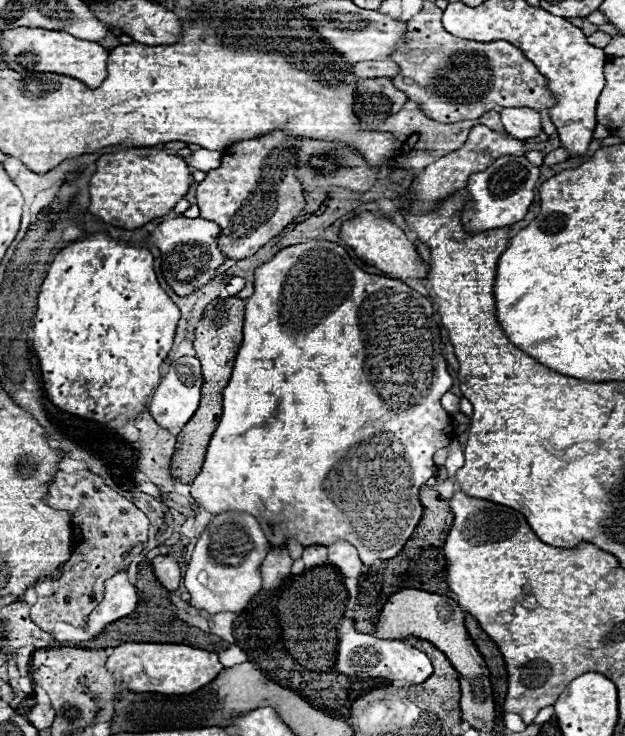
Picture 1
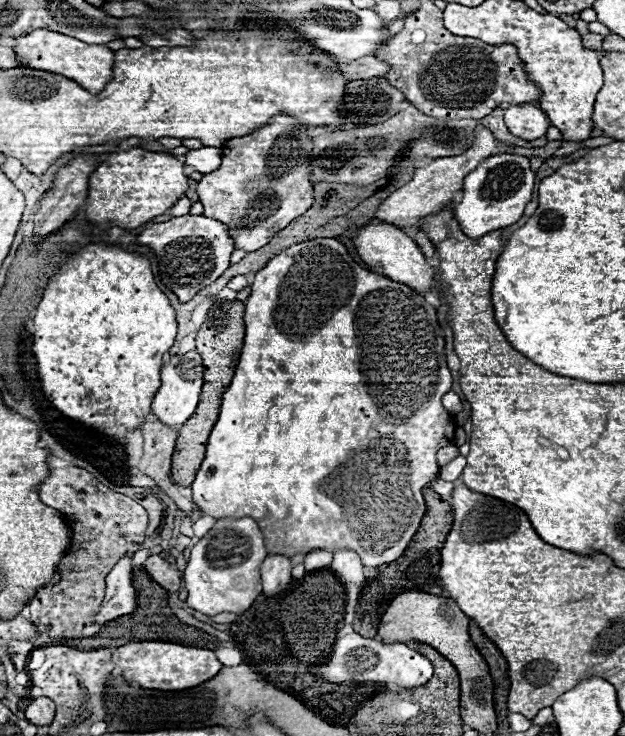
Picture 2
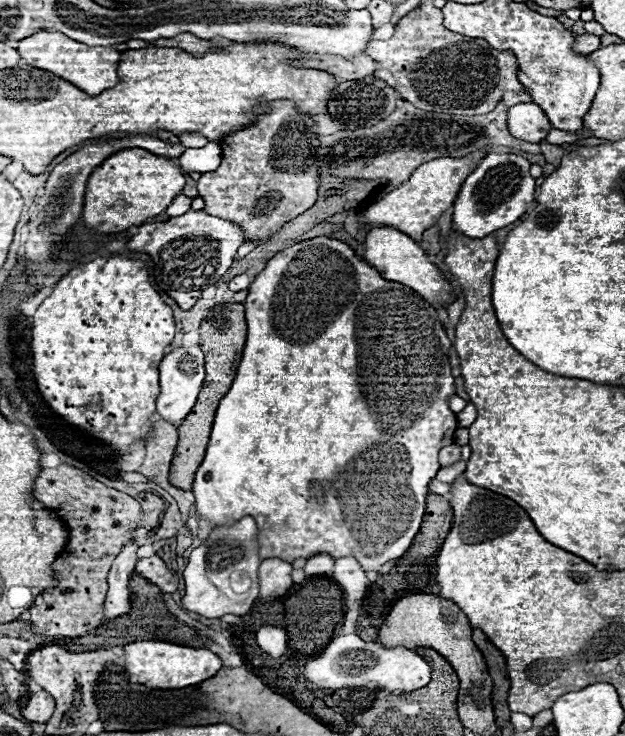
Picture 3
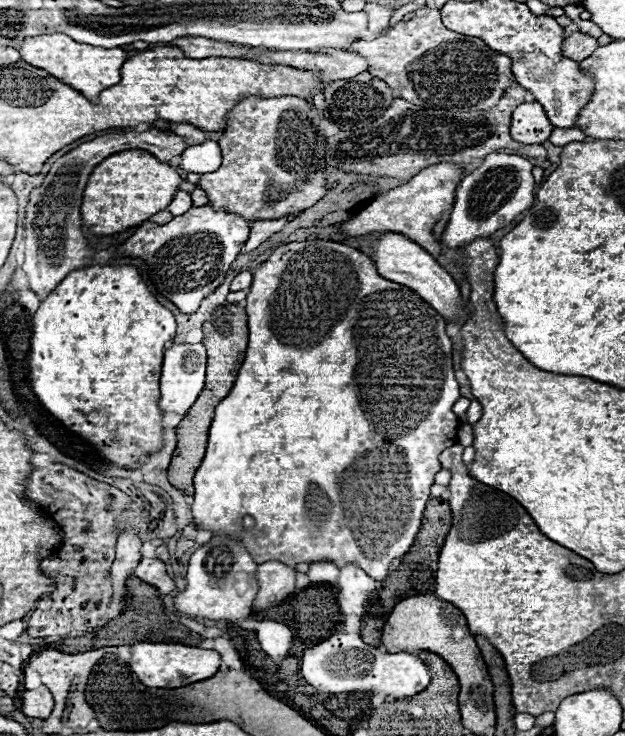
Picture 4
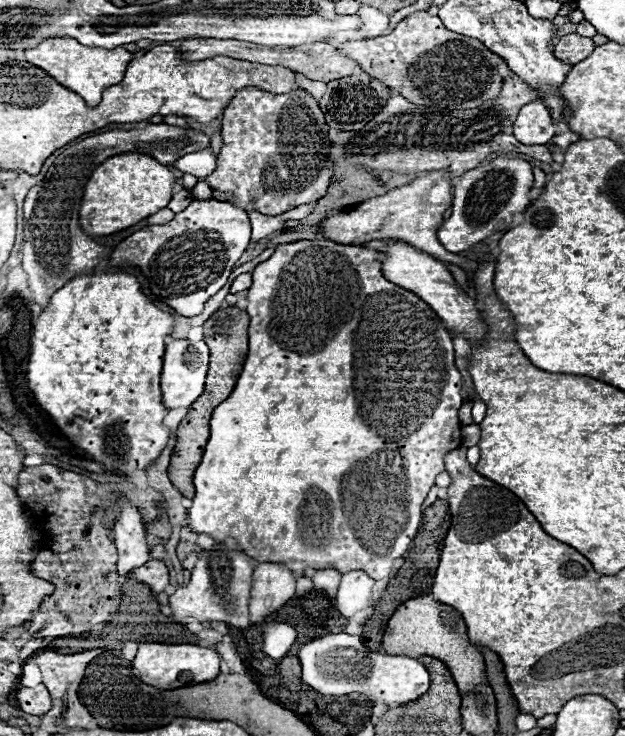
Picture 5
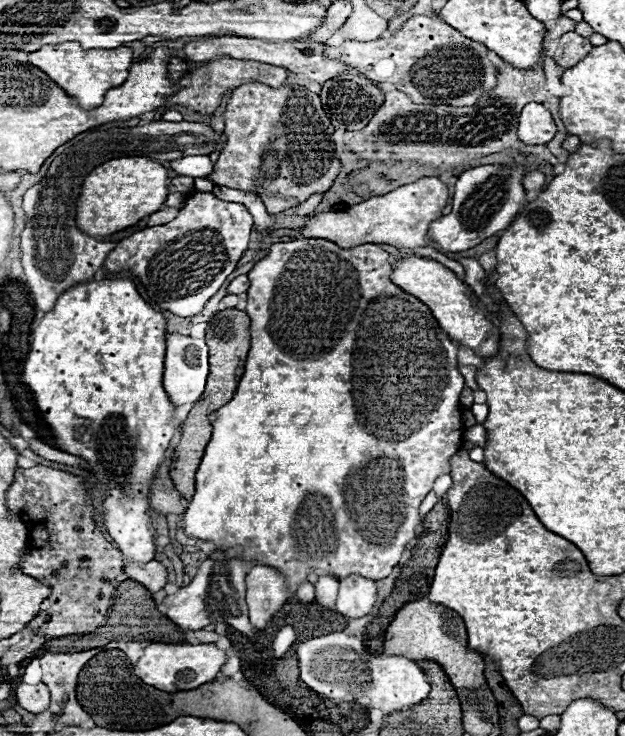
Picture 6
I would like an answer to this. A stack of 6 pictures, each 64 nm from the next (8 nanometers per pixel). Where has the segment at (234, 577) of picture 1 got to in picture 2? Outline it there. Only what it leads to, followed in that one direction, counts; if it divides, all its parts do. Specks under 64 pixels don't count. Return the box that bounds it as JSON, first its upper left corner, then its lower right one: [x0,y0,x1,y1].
[184,518,266,616]

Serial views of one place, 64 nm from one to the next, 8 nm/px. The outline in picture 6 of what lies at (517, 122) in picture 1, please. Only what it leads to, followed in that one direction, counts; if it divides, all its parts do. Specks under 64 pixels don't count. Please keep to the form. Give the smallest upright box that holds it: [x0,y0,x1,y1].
[518,102,556,144]

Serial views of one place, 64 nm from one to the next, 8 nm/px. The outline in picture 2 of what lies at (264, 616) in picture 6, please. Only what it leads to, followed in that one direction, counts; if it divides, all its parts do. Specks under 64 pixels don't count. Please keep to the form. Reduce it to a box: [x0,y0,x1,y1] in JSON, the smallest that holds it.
[260,554,292,596]

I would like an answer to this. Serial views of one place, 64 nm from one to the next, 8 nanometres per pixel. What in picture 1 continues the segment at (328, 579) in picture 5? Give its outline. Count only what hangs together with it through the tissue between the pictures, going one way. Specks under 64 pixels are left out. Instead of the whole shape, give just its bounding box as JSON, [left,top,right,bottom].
[302,546,328,568]

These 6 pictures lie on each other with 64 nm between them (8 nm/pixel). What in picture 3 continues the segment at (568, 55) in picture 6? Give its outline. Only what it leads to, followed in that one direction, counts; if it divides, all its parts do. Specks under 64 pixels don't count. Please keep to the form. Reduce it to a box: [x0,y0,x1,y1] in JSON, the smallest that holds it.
[574,34,600,54]

